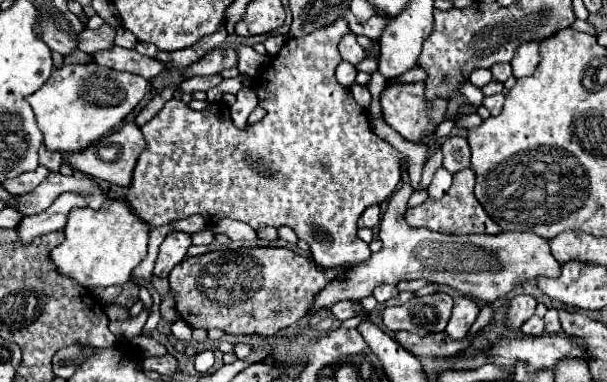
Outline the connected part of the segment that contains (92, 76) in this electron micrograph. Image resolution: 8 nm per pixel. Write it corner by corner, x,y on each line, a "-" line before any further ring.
63,65
55,69
45,85
29,95
39,129
45,135
45,147
61,153
77,153
111,133
145,97
147,81
127,71
89,65

